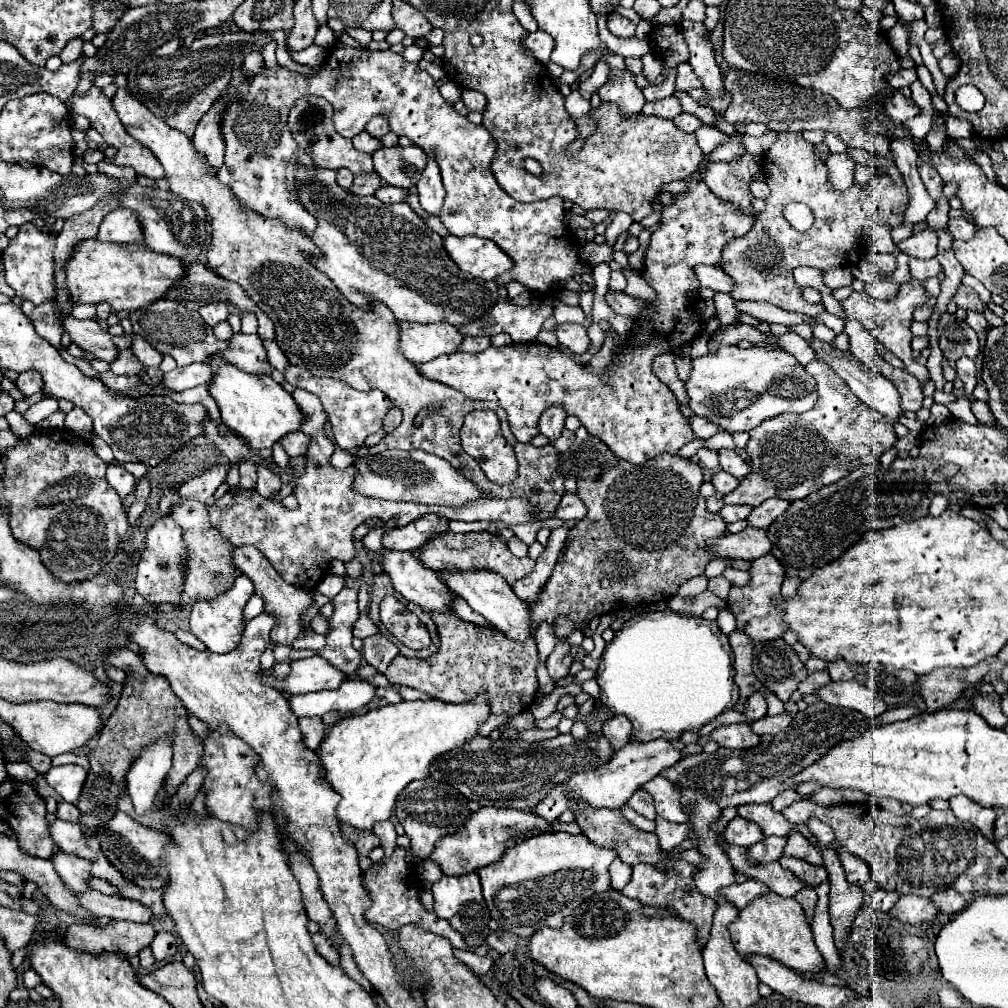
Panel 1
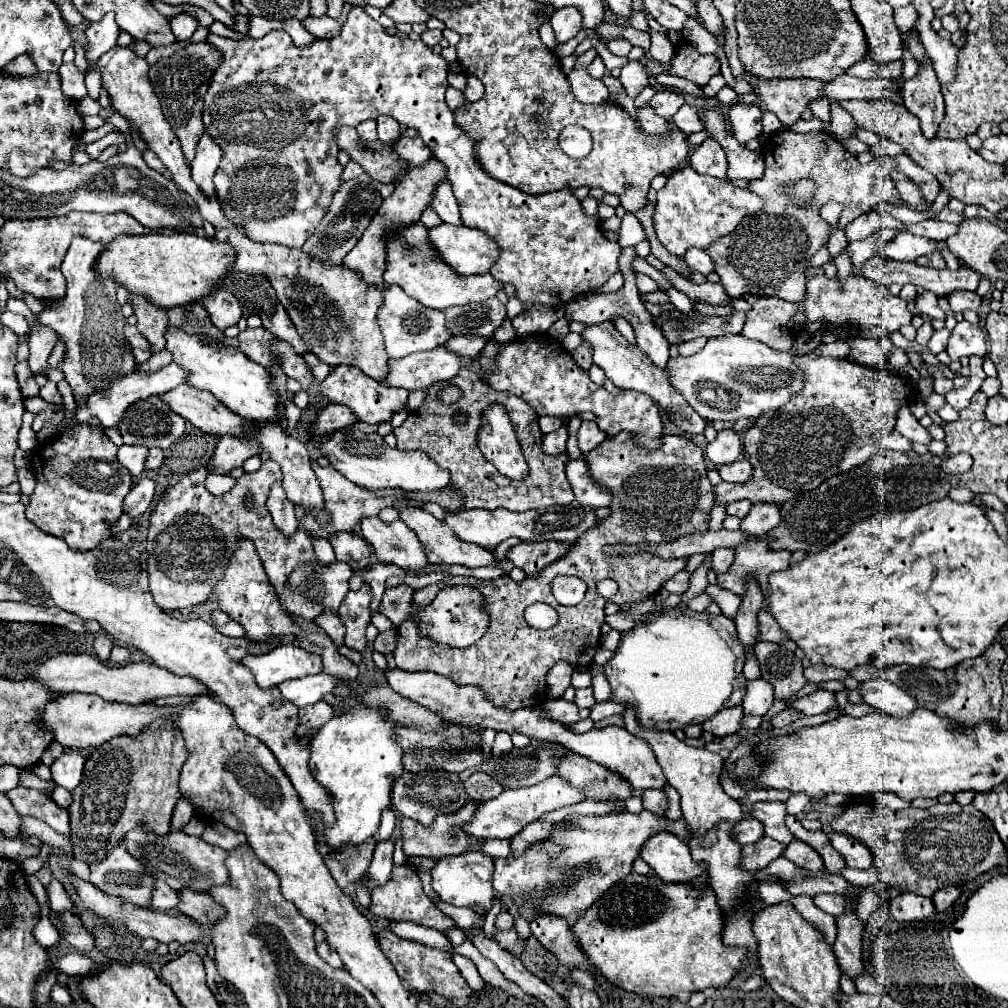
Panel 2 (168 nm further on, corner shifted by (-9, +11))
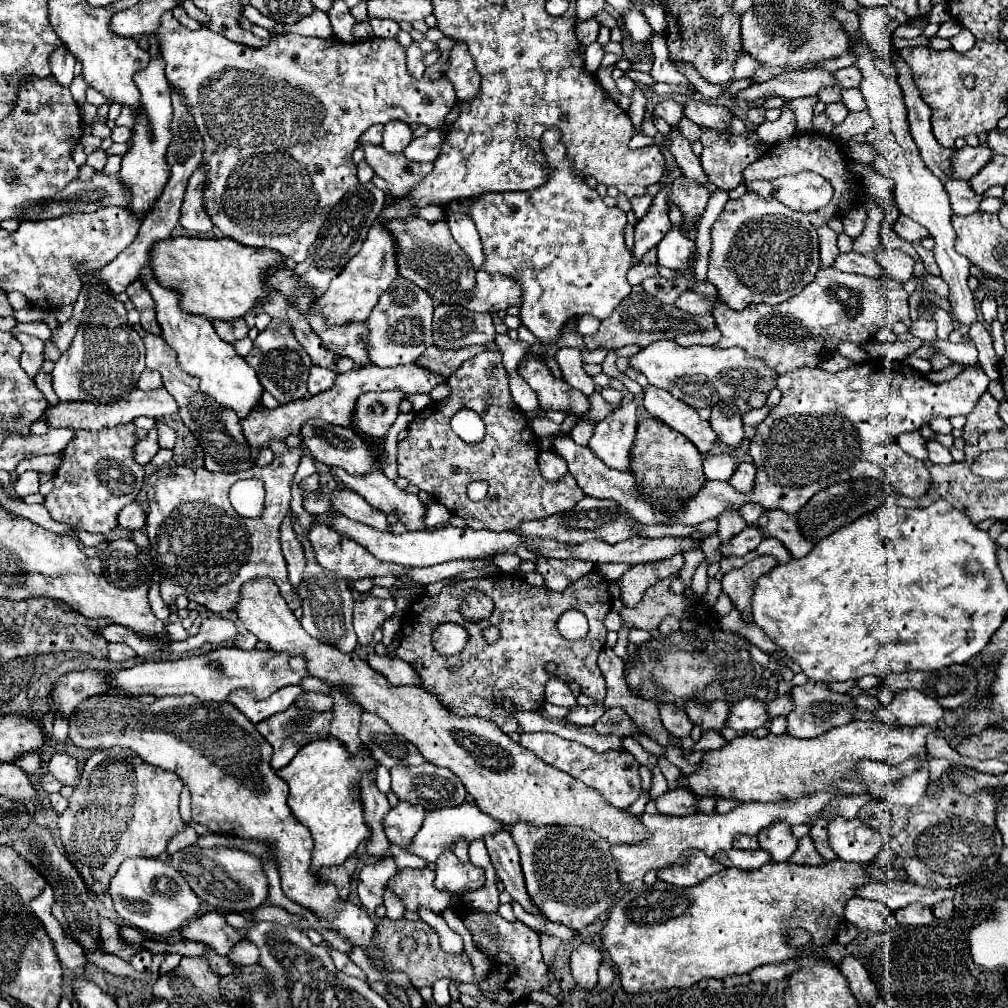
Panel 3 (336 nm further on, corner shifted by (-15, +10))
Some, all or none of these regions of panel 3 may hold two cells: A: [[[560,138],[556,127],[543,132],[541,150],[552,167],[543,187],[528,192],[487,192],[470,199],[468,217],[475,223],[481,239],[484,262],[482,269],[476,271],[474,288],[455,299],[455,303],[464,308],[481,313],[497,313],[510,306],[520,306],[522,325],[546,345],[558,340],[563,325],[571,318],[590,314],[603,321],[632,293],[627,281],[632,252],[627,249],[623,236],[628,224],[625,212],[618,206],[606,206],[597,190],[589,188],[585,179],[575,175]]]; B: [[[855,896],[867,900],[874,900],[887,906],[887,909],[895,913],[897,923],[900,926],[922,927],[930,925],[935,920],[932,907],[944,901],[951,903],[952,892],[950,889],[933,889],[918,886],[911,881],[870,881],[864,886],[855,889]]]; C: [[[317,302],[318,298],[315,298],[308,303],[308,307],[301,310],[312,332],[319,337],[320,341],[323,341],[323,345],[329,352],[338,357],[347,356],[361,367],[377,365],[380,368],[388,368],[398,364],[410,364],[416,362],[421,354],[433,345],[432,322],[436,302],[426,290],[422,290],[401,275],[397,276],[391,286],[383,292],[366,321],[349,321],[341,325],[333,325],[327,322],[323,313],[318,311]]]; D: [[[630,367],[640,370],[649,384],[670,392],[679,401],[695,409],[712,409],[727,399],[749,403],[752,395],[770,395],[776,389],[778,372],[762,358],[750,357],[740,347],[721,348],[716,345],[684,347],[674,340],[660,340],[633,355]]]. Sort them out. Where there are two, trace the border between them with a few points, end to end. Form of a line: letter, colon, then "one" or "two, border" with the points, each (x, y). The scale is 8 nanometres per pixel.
A: two, border (482, 270), (490, 274), (501, 274), (511, 277), (518, 284), (521, 291), (520, 305)
B: two, border (930, 908), (912, 903), (894, 912)
C: two, border (366, 321), (369, 333), (366, 348), (372, 364)
D: one

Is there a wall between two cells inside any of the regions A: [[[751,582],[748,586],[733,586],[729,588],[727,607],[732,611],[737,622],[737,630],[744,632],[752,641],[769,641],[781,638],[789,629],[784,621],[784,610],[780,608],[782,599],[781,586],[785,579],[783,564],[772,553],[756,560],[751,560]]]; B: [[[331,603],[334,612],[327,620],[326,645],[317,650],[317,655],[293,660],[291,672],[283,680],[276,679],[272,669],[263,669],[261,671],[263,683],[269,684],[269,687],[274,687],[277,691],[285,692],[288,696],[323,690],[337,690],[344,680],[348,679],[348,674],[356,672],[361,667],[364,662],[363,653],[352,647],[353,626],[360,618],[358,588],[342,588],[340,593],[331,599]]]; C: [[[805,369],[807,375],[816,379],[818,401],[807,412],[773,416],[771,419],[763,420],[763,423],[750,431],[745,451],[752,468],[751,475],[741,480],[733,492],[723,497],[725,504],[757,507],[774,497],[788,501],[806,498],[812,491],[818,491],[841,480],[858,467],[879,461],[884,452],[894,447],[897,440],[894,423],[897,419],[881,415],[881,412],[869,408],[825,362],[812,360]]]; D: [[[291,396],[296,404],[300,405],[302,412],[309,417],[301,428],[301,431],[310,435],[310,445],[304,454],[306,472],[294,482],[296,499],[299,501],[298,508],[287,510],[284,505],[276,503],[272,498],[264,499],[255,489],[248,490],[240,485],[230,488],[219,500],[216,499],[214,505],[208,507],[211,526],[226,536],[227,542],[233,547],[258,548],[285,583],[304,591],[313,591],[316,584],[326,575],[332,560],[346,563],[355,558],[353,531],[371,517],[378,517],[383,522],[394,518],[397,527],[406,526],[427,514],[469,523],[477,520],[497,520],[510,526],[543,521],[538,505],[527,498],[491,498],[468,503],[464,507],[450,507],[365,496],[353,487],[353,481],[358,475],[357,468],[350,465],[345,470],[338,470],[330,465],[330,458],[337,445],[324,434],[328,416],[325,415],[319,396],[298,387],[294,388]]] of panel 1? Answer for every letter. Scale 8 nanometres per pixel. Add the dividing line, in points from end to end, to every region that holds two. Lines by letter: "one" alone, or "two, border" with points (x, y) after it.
A: one
B: two, border (316, 655), (321, 655), (347, 674)
C: one
D: one

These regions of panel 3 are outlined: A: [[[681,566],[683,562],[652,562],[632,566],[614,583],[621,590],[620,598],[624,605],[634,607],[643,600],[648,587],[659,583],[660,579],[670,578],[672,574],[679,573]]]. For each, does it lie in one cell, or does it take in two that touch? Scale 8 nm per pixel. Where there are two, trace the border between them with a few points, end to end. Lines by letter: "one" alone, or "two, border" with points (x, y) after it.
A: one

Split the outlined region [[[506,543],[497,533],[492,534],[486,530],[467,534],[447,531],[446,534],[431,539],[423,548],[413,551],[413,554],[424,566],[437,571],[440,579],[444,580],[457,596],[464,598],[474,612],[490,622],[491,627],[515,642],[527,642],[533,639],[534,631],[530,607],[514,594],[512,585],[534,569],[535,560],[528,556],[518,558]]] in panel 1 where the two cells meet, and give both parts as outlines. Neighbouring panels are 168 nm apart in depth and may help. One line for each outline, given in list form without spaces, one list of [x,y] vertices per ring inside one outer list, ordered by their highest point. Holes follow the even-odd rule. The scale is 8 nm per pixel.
[[[486,530],[484,532],[468,532],[467,534],[447,531],[446,534],[431,539],[429,543],[424,544],[423,548],[413,551],[413,554],[431,570],[447,572],[490,570],[490,572],[500,574],[500,577],[512,587],[515,581],[524,578],[534,569],[535,560],[528,556],[518,558],[509,550],[506,543],[497,533],[492,534]]]
[[[490,570],[476,571],[437,571],[440,579],[448,584],[449,588],[455,592],[457,596],[461,596],[470,605],[470,608],[482,615],[490,626],[502,632],[507,638],[515,642],[527,642],[533,639],[533,631],[531,625],[531,611],[529,604],[523,602],[517,594],[514,594],[512,587],[506,583],[506,580],[500,577],[496,572]]]

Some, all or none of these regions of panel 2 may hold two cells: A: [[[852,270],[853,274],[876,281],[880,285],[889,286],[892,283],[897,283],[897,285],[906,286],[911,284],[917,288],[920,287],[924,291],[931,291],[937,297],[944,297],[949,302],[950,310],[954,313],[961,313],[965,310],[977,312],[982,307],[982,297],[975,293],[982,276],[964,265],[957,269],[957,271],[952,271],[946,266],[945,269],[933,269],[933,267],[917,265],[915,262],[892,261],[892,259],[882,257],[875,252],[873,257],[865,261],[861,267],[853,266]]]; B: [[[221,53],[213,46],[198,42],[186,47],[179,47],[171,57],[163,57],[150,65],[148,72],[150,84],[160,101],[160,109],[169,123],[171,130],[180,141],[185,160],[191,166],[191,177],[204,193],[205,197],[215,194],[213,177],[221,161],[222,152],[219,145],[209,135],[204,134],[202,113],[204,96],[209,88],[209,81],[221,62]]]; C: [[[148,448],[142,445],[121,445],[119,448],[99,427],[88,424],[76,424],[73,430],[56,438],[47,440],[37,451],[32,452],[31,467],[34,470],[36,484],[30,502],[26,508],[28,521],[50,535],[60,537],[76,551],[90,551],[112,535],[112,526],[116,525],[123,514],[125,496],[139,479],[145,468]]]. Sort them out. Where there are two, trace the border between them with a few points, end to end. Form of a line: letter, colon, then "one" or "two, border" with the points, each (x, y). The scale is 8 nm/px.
A: two, border (974, 292), (956, 289), (944, 297)
B: two, border (203, 133), (196, 145), (195, 154), (190, 164)
C: two, border (118, 448), (116, 458), (135, 480)

